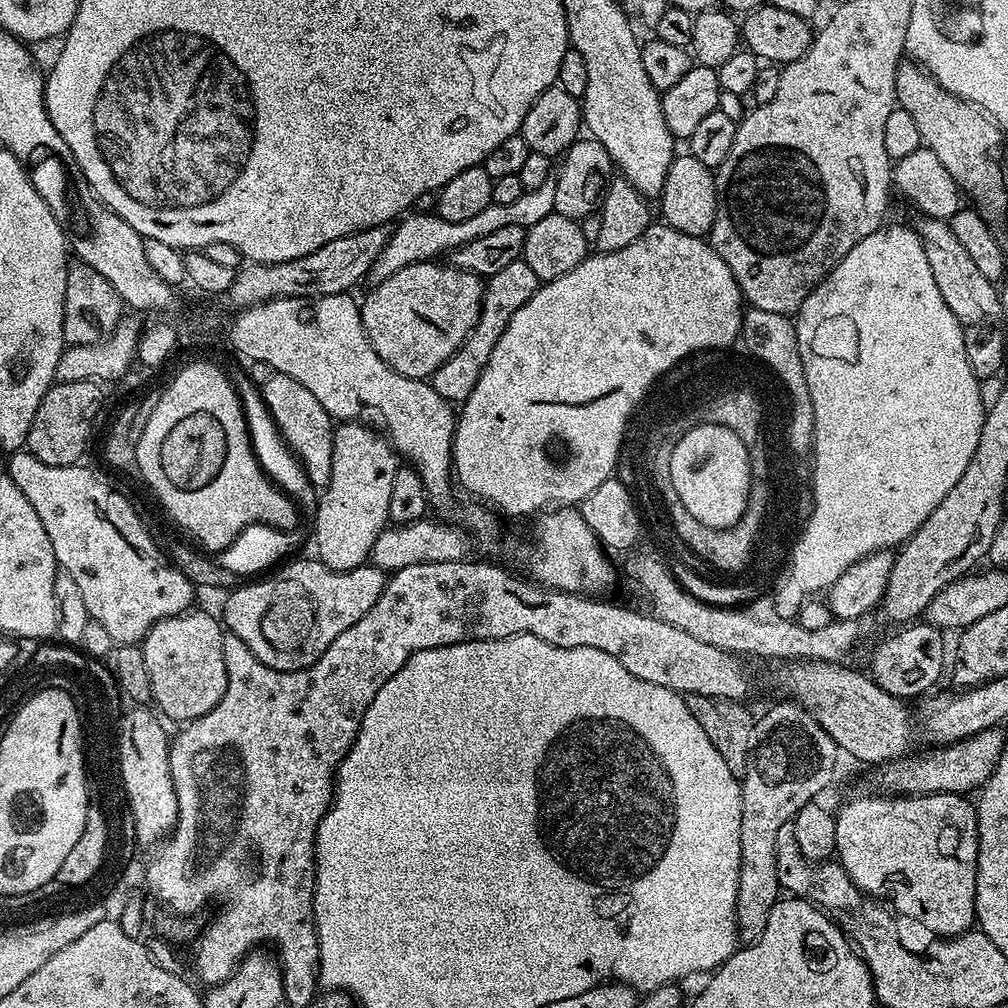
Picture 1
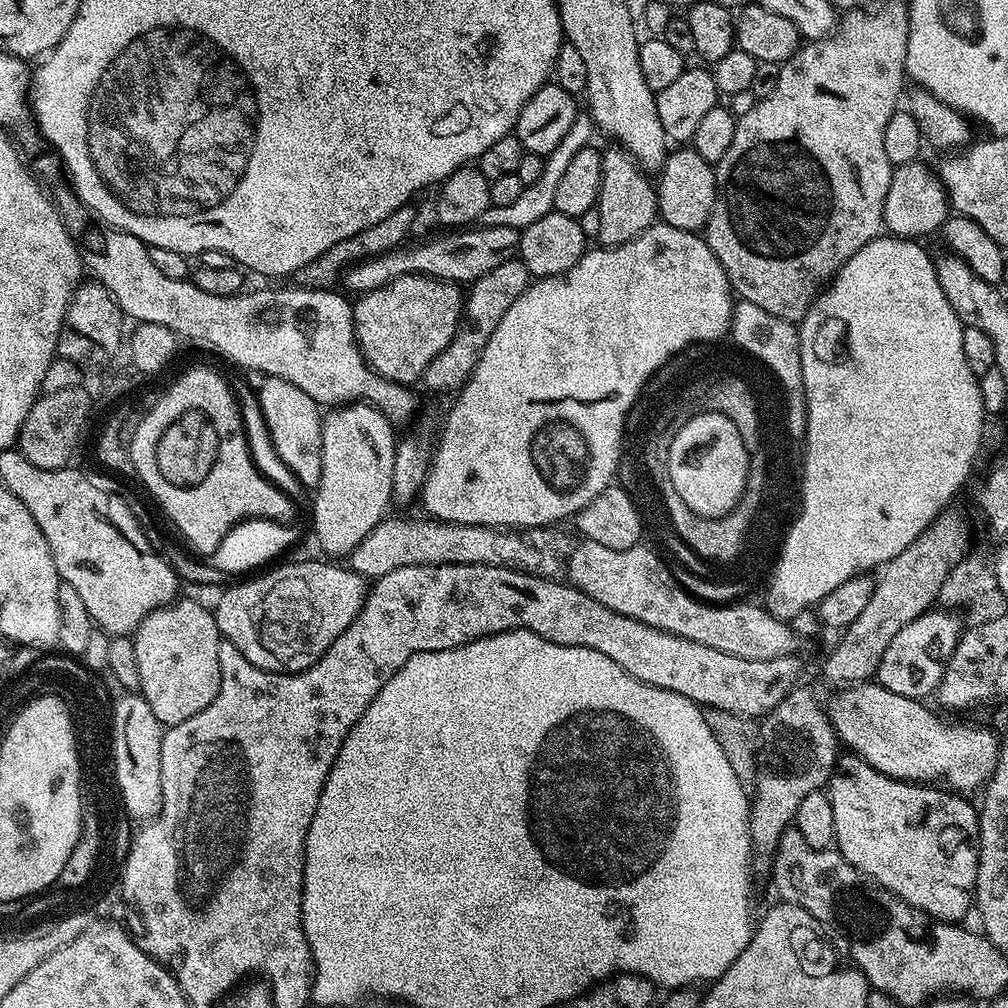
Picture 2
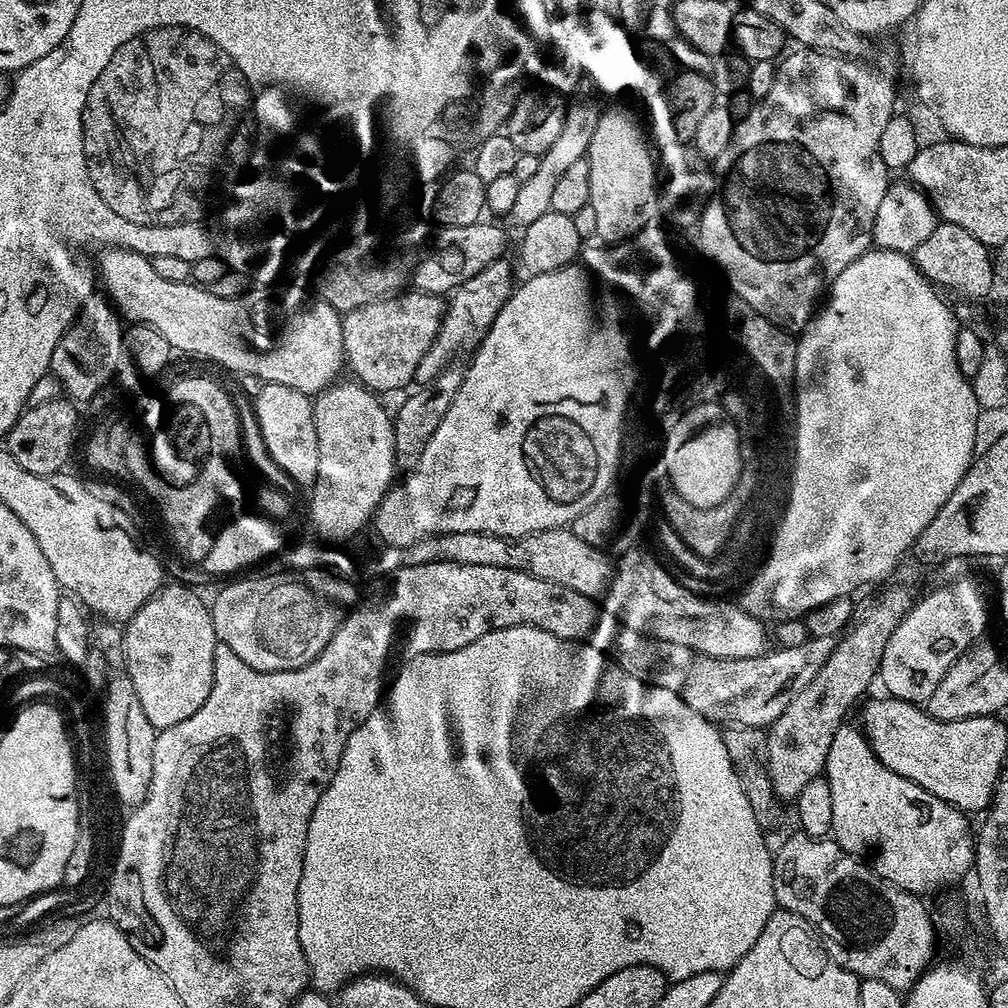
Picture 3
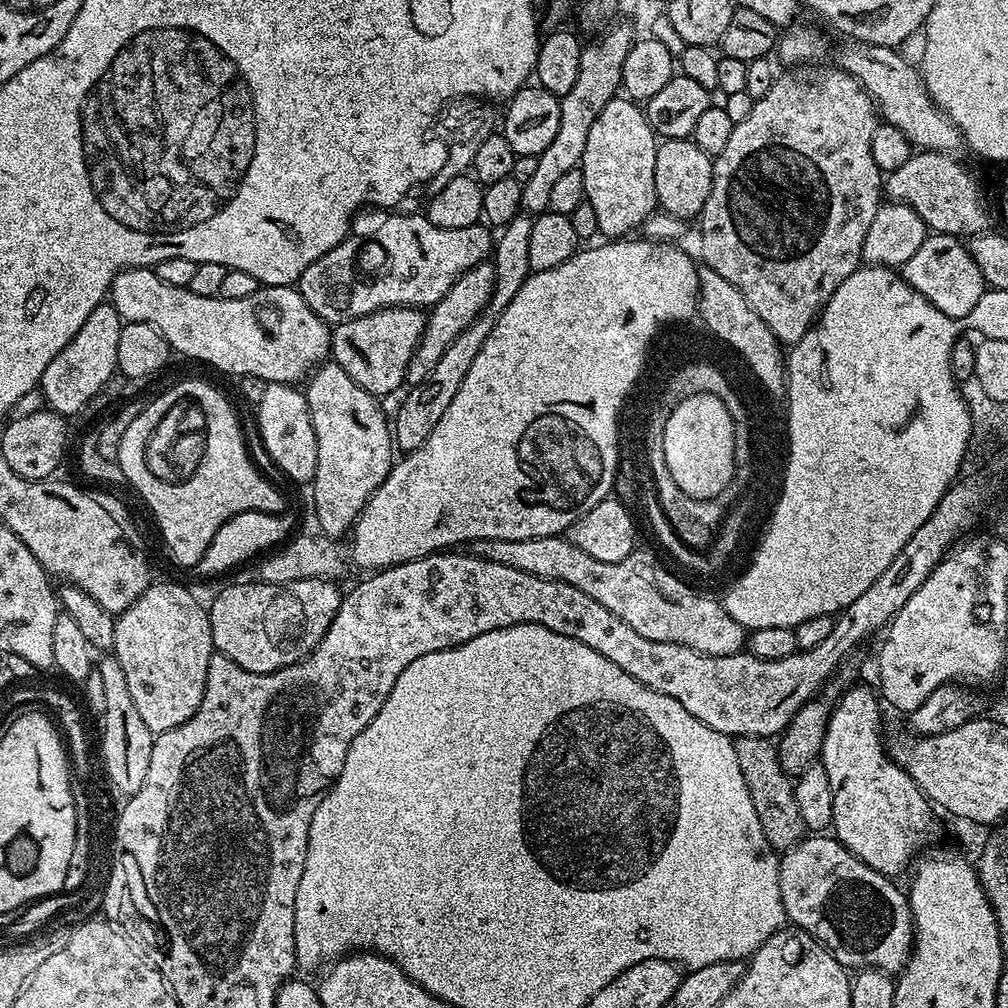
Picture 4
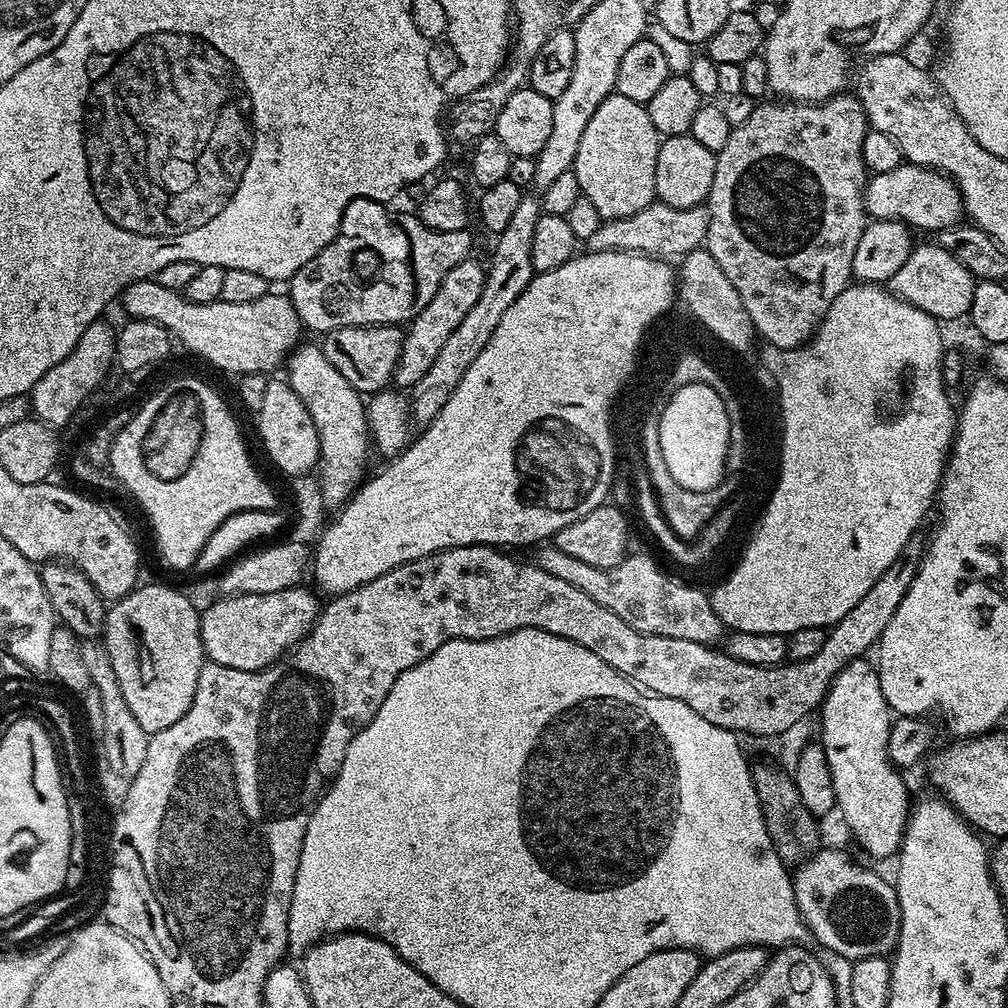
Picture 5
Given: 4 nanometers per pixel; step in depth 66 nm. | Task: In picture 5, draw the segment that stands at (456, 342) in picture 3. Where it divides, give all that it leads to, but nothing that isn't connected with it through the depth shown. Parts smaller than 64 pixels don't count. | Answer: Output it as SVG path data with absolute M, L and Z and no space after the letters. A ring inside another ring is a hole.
M469 258L458 262L458 266L454 266L454 270L446 274L446 278L442 278L442 286L438 286L434 298L430 298L430 302L410 321L403 333L404 345L394 377L397 389L411 390L430 371L446 338L450 338L452 331L462 323L462 318L466 318L467 312L474 310L474 302L478 302L478 297L482 294L485 275L485 265L479 264L476 258Z

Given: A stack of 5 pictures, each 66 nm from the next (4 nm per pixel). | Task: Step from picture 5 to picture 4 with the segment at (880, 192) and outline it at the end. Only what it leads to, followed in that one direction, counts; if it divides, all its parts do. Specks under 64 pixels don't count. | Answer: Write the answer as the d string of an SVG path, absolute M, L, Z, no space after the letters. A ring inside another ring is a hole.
M913 151L912 157L903 166L898 166L898 170L887 173L886 196L889 201L910 205L933 233L941 232L947 236L961 238L977 236L980 232L989 231L988 204L984 201L984 192L980 189L975 174L966 165L959 164L956 158L955 155L946 152Z

